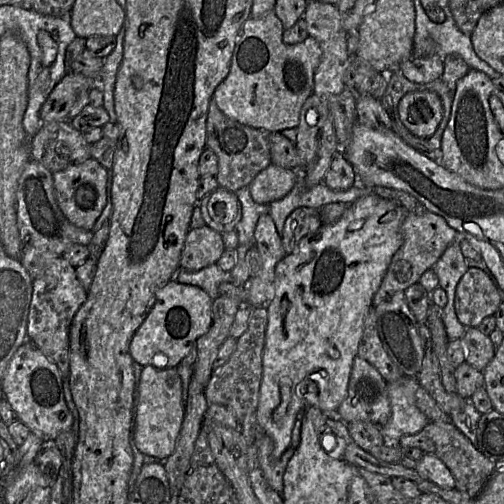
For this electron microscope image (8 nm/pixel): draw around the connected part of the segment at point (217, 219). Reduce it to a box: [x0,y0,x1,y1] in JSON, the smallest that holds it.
[198,186,242,234]

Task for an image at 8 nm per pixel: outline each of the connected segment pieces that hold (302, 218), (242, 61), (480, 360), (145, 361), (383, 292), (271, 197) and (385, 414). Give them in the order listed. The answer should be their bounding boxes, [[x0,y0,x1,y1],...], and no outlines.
[[281,207,322,255],[213,10,322,133],[461,327,495,372],[129,279,212,368],[372,211,463,307],[250,163,298,204],[337,356,391,426]]

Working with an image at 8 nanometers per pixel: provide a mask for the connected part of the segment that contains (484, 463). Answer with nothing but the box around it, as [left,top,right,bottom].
[399,422,496,498]

